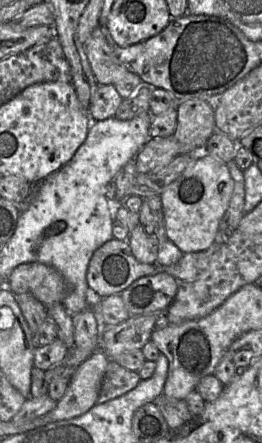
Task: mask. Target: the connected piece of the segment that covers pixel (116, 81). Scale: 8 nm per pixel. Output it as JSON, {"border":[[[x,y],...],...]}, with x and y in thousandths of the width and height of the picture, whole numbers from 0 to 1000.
{"border":[[[385,59],[355,68],[321,111],[374,192],[427,192],[466,223],[504,219],[546,190],[515,165],[454,144],[431,120],[431,102],[389,74]]]}

